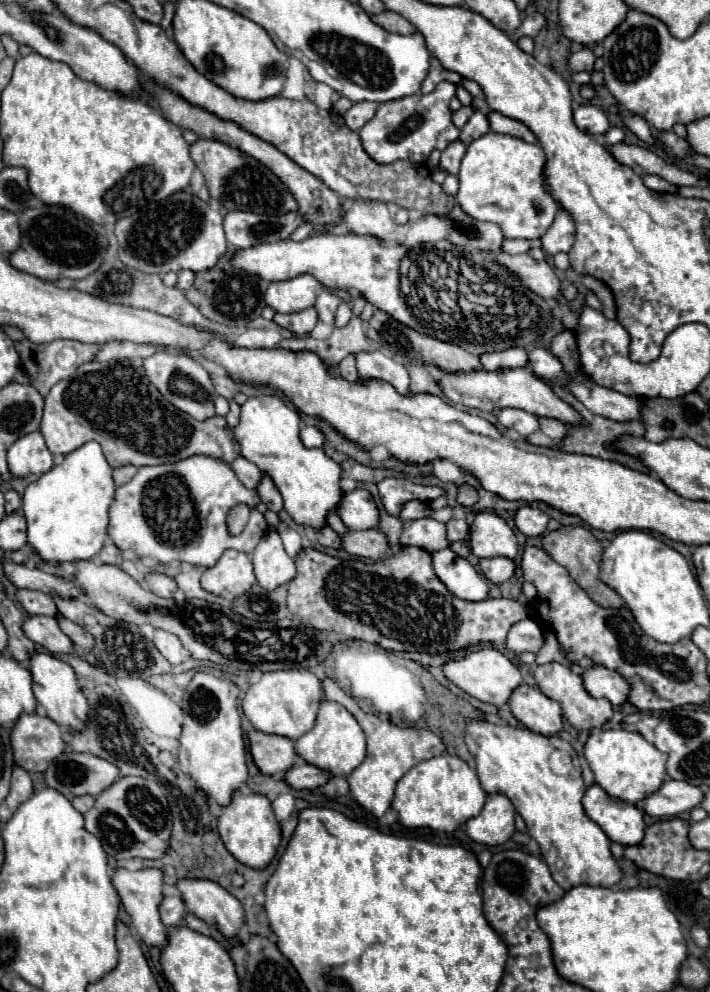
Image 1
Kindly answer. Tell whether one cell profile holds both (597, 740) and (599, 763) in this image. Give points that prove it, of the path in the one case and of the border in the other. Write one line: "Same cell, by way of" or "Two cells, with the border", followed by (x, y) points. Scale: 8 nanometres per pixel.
Same cell, by way of (593, 751)

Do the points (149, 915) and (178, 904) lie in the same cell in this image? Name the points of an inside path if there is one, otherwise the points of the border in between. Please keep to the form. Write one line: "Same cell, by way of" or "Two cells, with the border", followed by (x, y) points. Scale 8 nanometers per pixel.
Two cells, with the border (166, 894), (166, 896), (163, 898), (159, 910), (161, 913), (161, 920), (163, 921), (163, 924), (167, 927), (168, 931)

